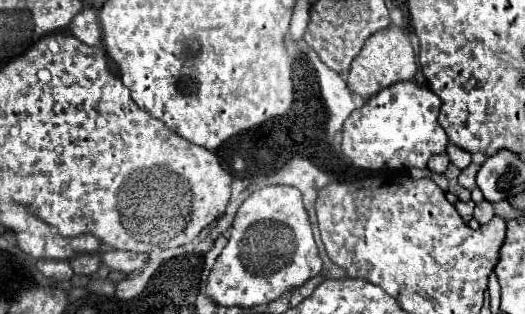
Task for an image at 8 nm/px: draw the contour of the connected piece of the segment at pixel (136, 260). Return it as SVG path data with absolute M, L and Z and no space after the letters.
M108 251L101 255L102 262L110 267L112 271L132 273L146 265L148 255L146 253L128 253L128 251Z

